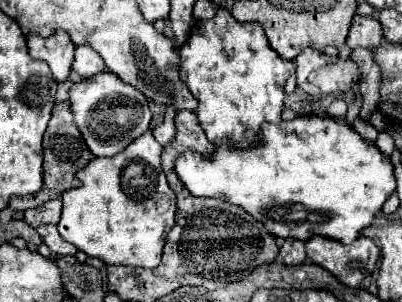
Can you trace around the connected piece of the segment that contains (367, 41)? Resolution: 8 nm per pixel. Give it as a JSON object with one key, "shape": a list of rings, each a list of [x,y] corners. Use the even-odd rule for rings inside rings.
{"shape":[[[354,16],[352,28],[346,39],[346,45],[355,48],[376,48],[382,42],[382,26],[374,16]]]}

